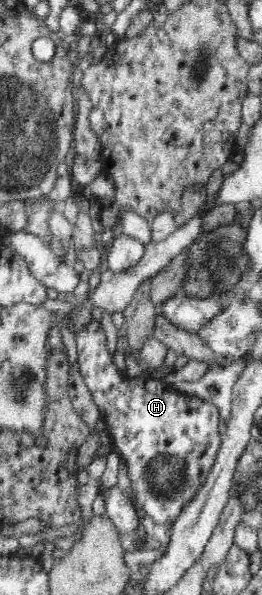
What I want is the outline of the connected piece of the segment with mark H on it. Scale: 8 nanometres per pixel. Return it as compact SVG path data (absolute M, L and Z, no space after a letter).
M91 320L76 335L78 368L102 413L112 451L123 457L134 495L157 525L171 523L193 499L221 447L220 411L210 401L187 395L163 379L123 376L107 350L101 324Z

